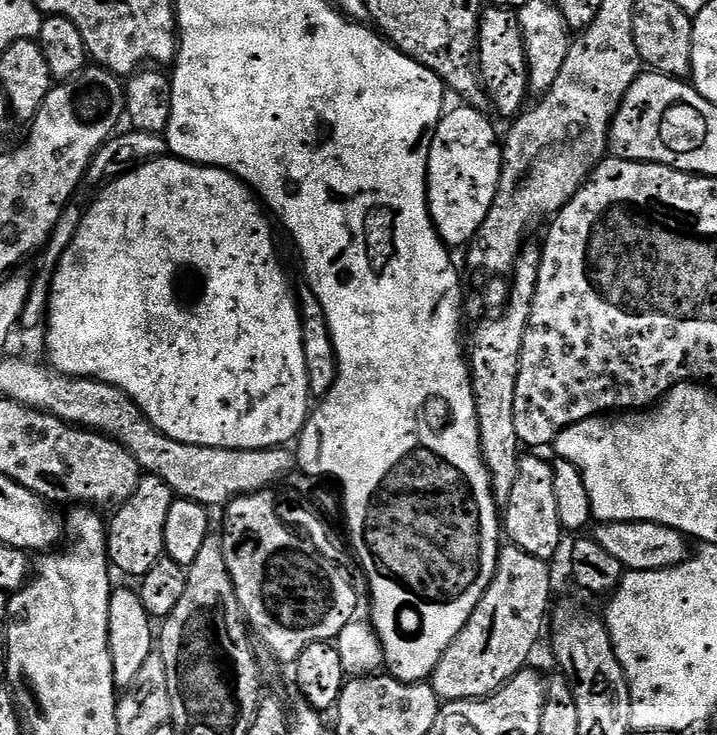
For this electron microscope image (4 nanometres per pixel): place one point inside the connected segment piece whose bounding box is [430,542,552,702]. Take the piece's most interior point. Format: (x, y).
(498, 639)

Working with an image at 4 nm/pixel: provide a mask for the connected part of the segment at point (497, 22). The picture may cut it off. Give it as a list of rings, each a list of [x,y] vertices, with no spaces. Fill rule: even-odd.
[[[488,6],[480,13],[478,59],[480,62],[480,78],[483,80],[484,88],[488,92],[491,107],[493,109],[496,107],[496,112],[500,116],[509,116],[509,118],[519,116],[526,107],[524,99],[529,99],[530,93],[528,91],[528,63],[526,62],[524,39],[522,38],[522,30],[515,11]]]

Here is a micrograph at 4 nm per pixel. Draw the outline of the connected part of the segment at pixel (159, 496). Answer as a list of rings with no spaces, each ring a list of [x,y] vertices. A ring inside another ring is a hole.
[[[141,475],[134,494],[111,513],[107,521],[108,562],[113,569],[125,572],[128,576],[139,578],[165,555],[164,539],[166,538],[166,518],[170,518],[170,506],[174,493],[162,478]]]

